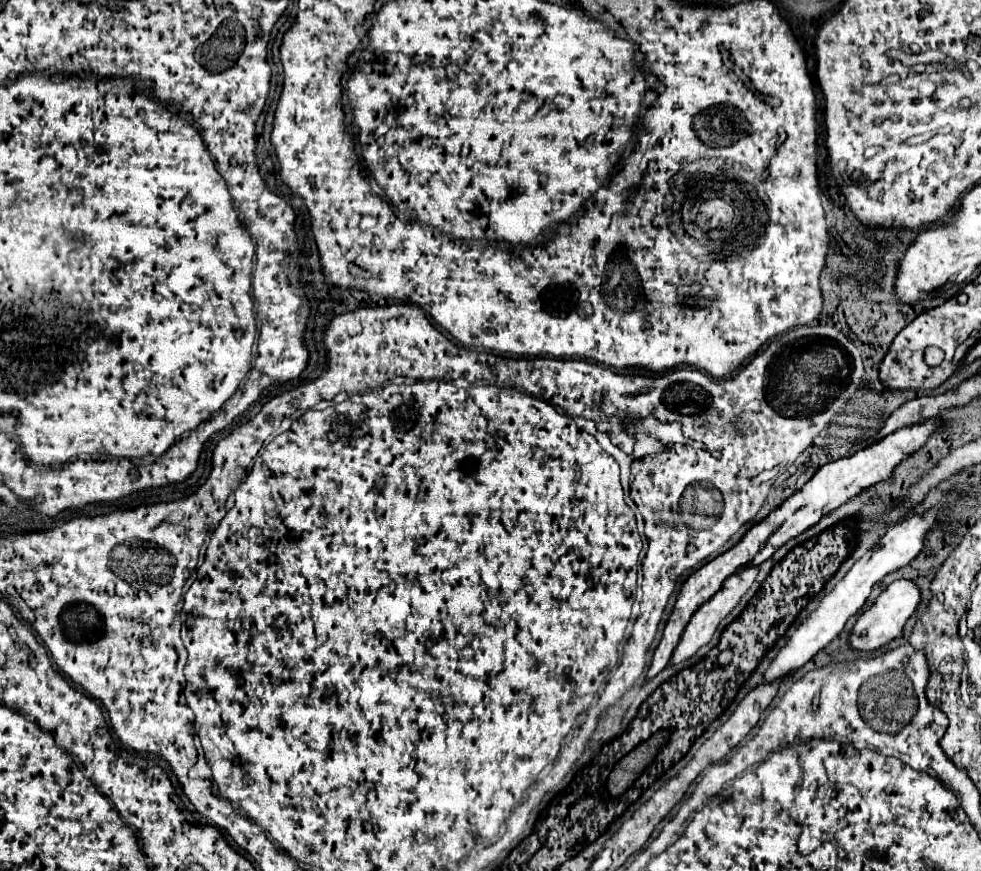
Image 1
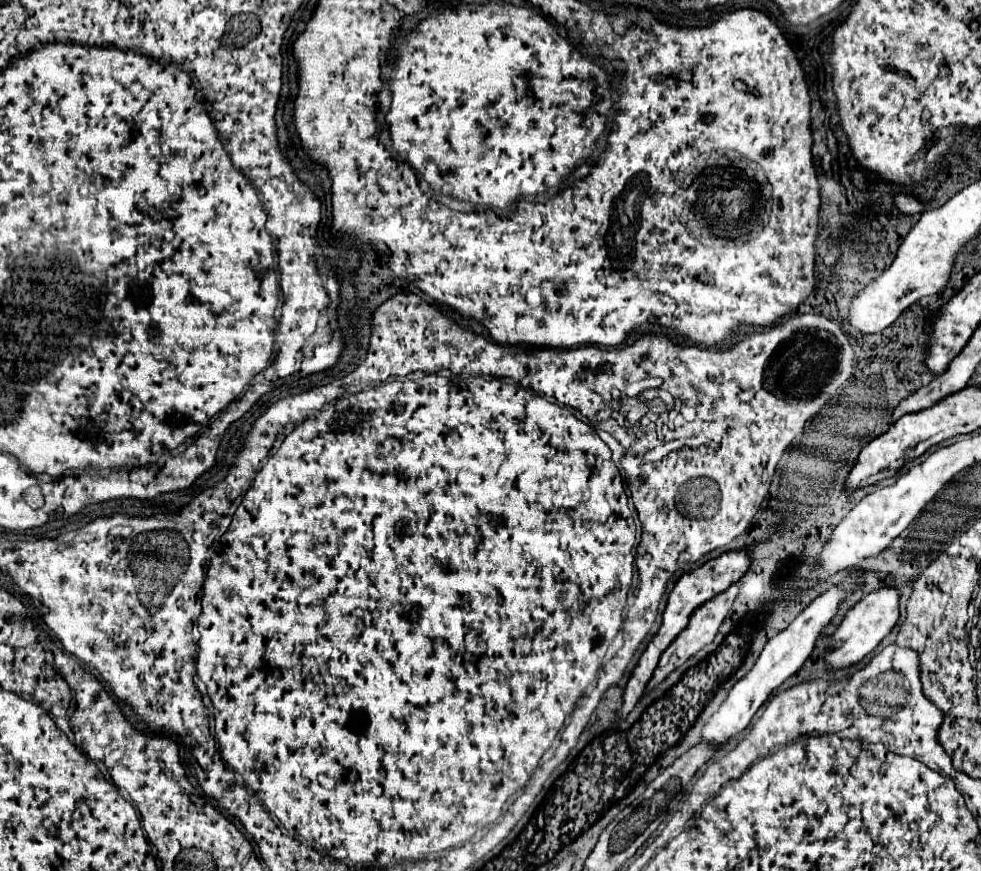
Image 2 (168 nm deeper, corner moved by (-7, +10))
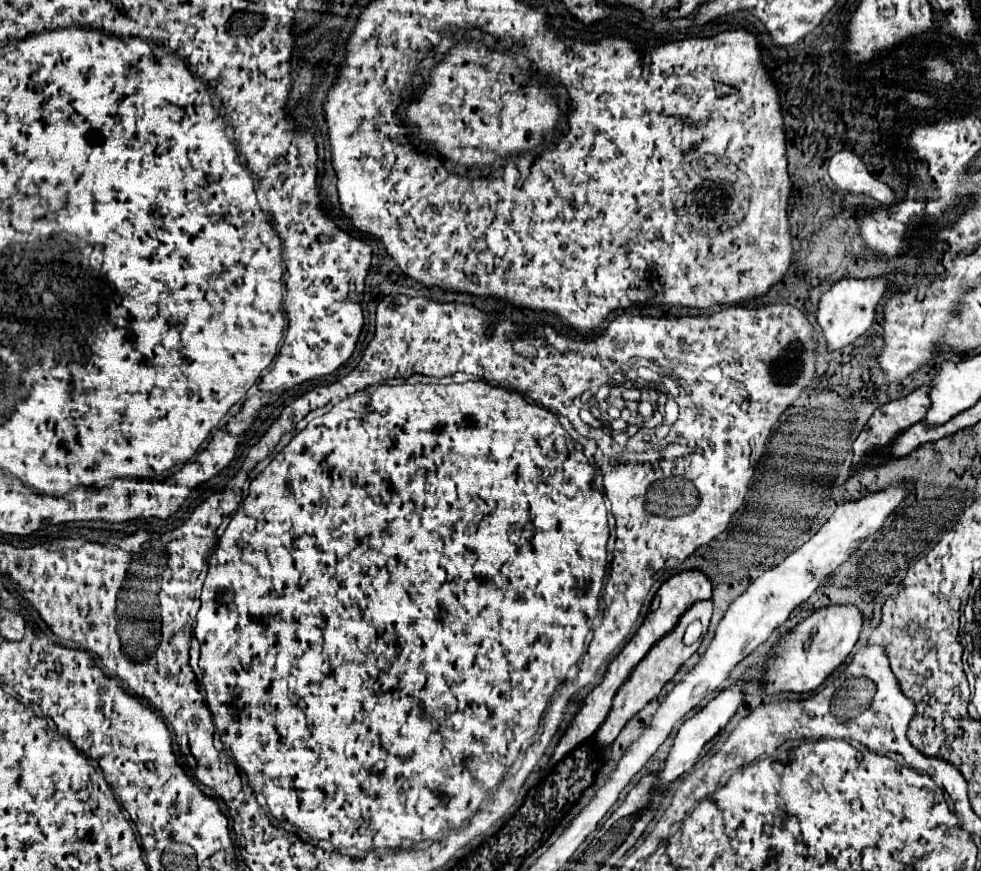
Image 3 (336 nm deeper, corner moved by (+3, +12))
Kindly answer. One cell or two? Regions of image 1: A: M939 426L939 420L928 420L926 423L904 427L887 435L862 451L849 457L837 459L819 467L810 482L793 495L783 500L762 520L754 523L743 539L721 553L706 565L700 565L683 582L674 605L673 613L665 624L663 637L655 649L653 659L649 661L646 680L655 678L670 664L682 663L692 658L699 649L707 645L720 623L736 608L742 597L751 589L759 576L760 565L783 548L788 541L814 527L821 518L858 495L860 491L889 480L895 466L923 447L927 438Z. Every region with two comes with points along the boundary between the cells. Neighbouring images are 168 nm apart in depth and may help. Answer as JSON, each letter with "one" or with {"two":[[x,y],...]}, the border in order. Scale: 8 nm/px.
{"A":{"two":[[759,566],[747,566],[731,574],[690,617],[678,643],[672,650],[670,663]]}}

